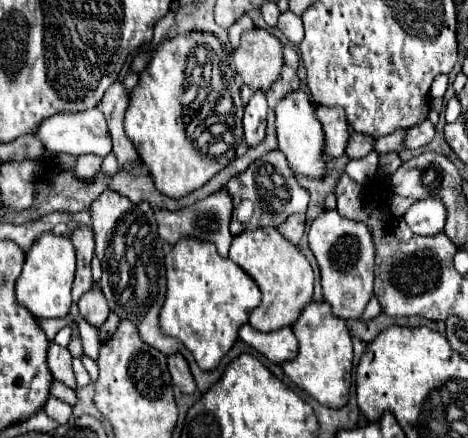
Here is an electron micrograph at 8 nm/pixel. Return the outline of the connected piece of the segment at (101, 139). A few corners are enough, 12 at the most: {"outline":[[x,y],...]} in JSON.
{"outline":[[99,108],[55,114],[33,132],[49,154],[111,152]]}

